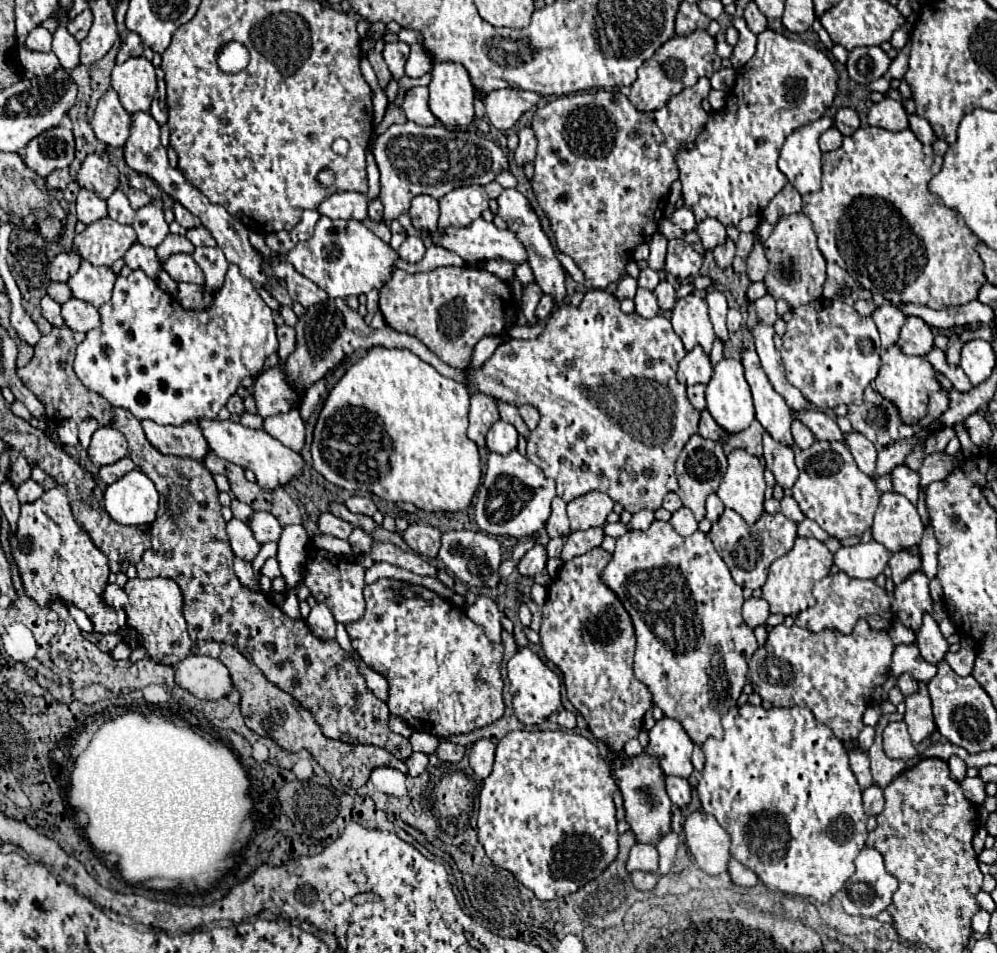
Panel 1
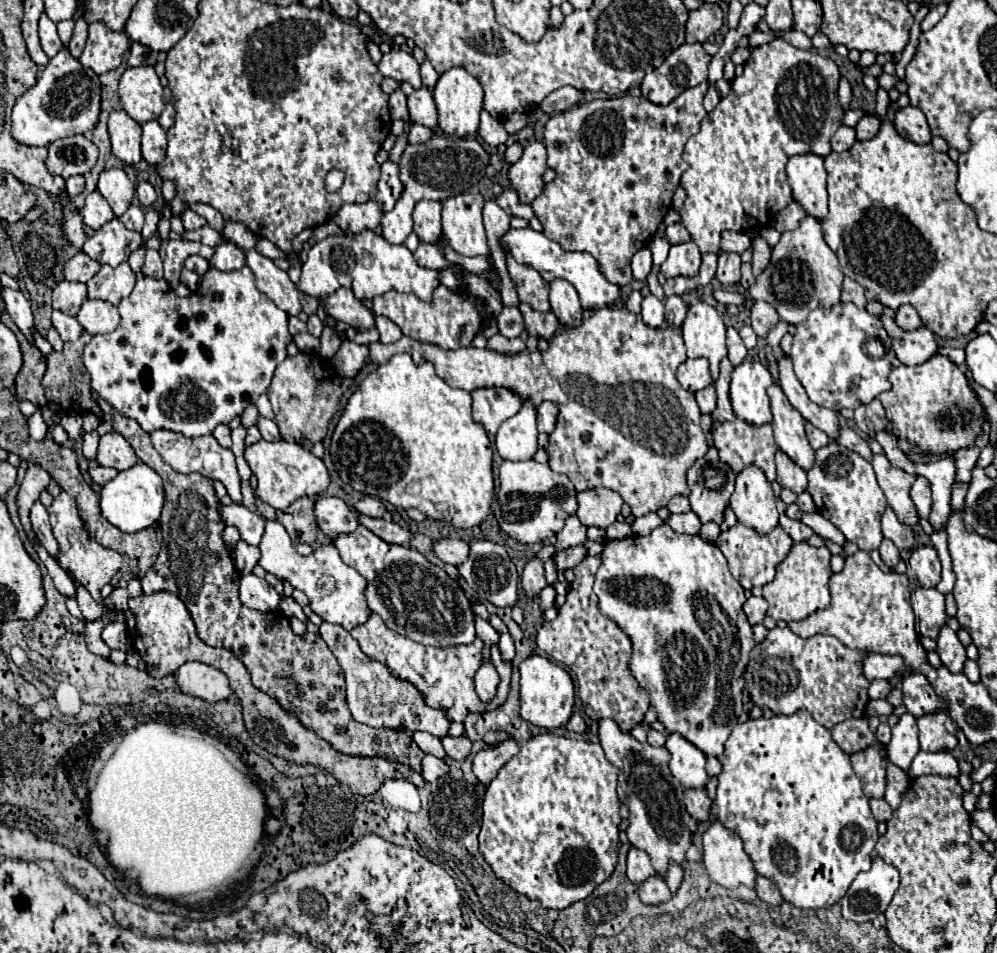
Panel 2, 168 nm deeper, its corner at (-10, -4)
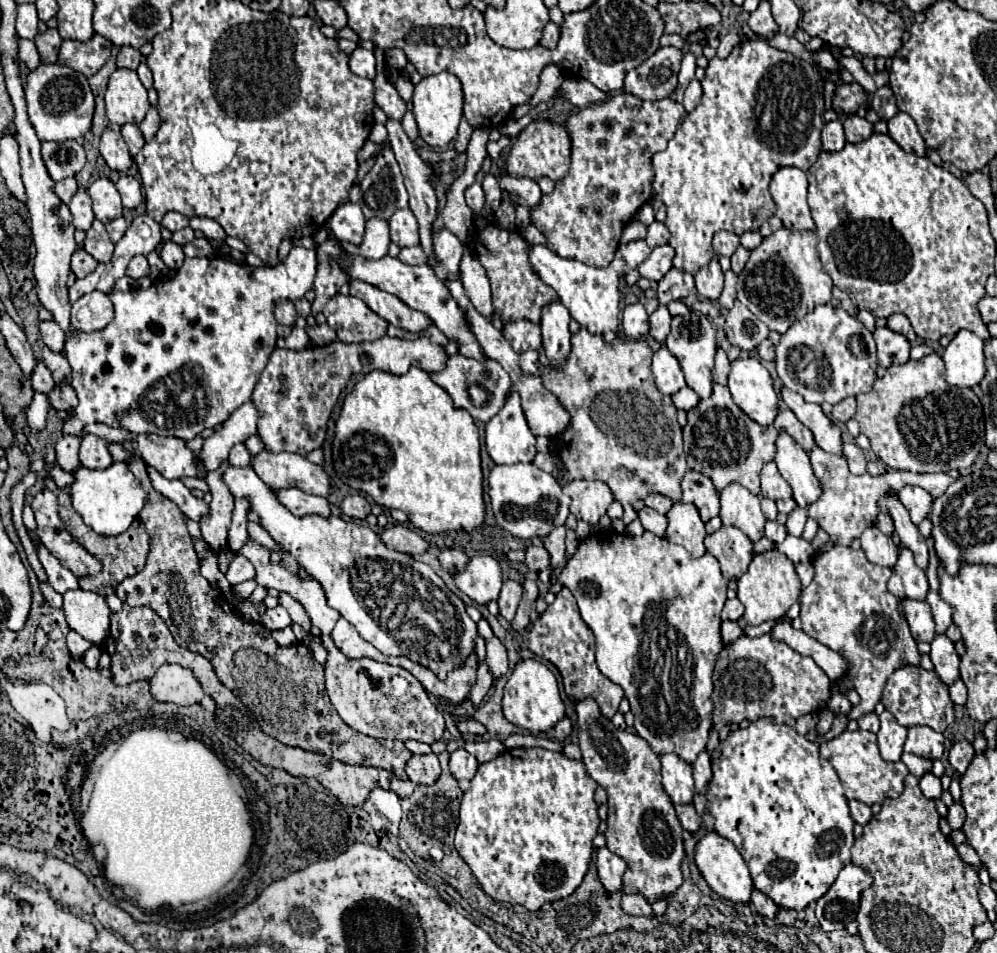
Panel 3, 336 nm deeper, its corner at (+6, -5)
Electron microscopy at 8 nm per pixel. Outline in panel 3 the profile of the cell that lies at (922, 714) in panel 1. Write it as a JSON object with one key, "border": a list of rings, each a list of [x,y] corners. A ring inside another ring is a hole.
{"border":[[[910,727],[904,743],[903,751],[914,753],[924,759],[940,759],[944,753],[944,735],[936,733],[930,727]]]}

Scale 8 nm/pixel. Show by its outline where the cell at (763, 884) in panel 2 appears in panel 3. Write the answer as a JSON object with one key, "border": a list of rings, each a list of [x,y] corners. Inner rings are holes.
{"border":[[[754,891],[754,893],[752,893],[752,905],[756,907],[756,911],[758,911],[760,915],[770,917],[770,919],[774,919],[776,913],[778,913],[778,909],[780,909],[768,895],[764,895],[764,893],[760,893],[760,891]]]}

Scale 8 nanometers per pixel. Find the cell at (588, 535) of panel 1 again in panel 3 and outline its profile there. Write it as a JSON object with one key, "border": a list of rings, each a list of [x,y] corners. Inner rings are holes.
{"border":[[[530,545],[526,549],[526,559],[524,559],[524,565],[530,569],[530,571],[542,571],[542,569],[548,569],[550,567],[550,559],[548,559],[548,551],[544,547],[534,547]]]}

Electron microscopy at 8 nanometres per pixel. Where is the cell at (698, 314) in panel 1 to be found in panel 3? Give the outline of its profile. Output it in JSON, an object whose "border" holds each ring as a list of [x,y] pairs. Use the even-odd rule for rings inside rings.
{"border":[[[692,311],[688,317],[674,317],[672,319],[672,331],[666,339],[666,345],[670,353],[678,359],[686,385],[698,393],[700,399],[706,399],[712,395],[712,367],[714,367],[714,355],[716,355],[716,331],[706,315]]]}

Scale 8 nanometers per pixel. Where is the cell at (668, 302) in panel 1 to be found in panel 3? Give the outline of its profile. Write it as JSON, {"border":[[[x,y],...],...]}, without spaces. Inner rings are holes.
{"border":[[[660,305],[650,315],[650,337],[656,339],[658,343],[664,343],[664,339],[668,337],[668,331],[670,331],[670,321],[672,321],[672,315],[670,315],[668,307]]]}

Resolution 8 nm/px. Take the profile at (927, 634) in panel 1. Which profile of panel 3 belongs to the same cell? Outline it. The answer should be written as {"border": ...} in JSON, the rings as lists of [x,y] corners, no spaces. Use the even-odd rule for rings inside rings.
{"border":[[[938,635],[932,641],[930,657],[940,679],[946,685],[954,685],[954,681],[960,677],[960,657],[954,649],[954,643],[946,635]]]}

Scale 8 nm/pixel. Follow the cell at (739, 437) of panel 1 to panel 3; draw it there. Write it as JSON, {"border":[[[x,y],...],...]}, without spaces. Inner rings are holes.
{"border":[[[714,383],[712,397],[700,401],[692,411],[688,411],[688,423],[682,429],[684,433],[684,455],[688,467],[702,475],[708,475],[720,493],[730,483],[740,483],[754,495],[760,495],[760,469],[764,463],[772,461],[776,455],[776,437],[786,431],[806,453],[814,449],[812,431],[798,421],[798,417],[790,409],[780,411],[780,425],[762,427],[756,421],[748,419],[744,411],[740,411],[728,395],[728,389]]]}

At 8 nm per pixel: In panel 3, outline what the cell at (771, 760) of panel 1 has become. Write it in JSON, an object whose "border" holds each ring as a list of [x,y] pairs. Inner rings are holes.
{"border":[[[764,717],[750,723],[746,729],[732,731],[720,743],[720,761],[712,763],[714,777],[710,781],[706,799],[708,813],[714,817],[716,833],[736,845],[748,863],[754,887],[774,899],[784,909],[802,911],[812,901],[818,901],[836,881],[842,867],[850,863],[852,817],[848,799],[834,767],[820,757],[818,745],[804,739],[788,725],[774,725]]]}

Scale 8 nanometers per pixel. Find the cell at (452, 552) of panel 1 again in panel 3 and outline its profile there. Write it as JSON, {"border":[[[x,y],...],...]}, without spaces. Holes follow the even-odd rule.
{"border":[[[472,557],[468,567],[454,577],[458,589],[480,605],[496,601],[502,589],[502,569],[494,557]]]}

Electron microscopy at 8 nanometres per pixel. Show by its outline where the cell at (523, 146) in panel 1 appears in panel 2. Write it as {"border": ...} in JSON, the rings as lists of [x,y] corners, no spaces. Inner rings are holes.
{"border":[[[530,140],[522,158],[508,168],[508,178],[522,202],[532,202],[544,188],[542,174],[546,172],[546,148],[540,140]]]}

